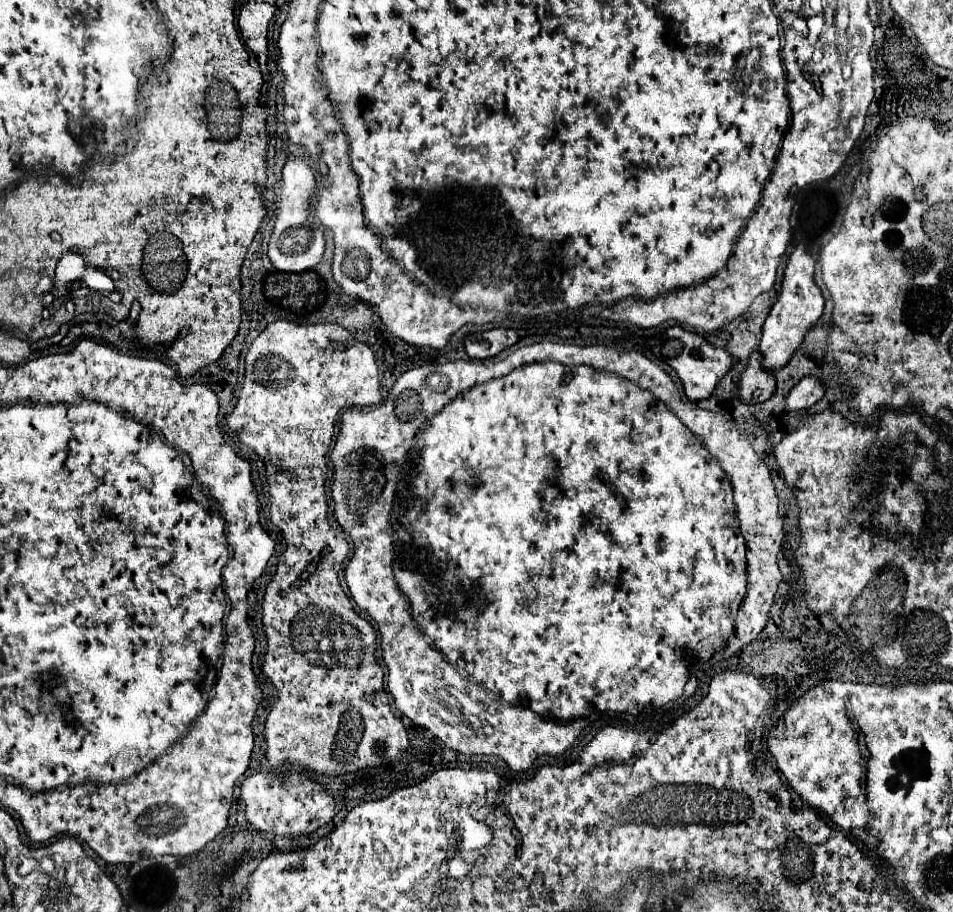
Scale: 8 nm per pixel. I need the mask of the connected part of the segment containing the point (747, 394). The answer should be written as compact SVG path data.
M754 350L738 382L740 400L744 404L760 404L774 394L774 388L776 388L776 380L772 372L766 372L762 368L762 354Z

